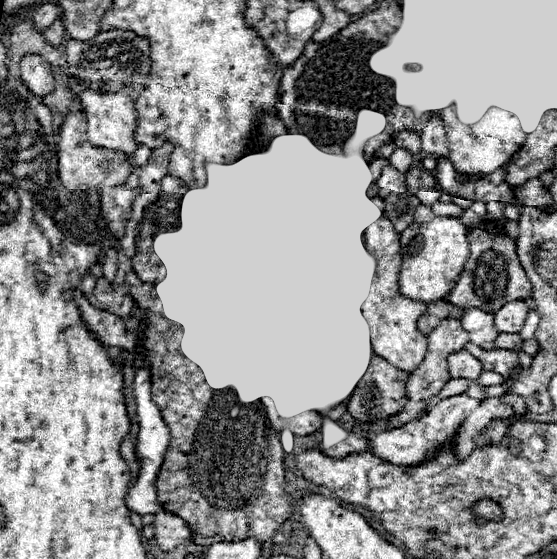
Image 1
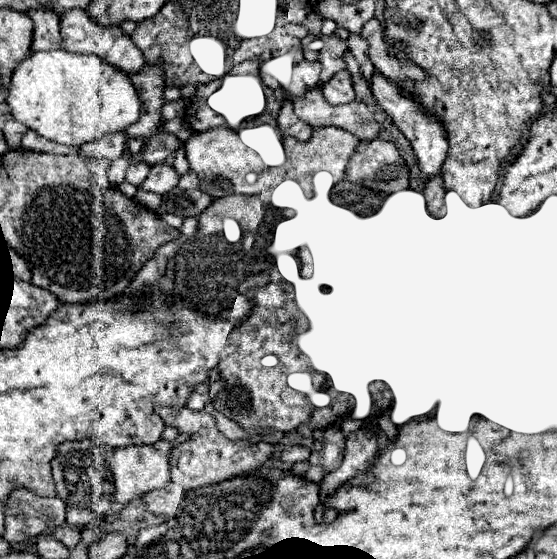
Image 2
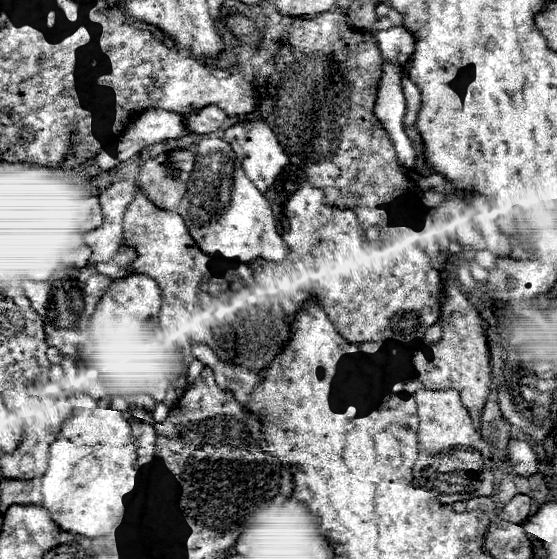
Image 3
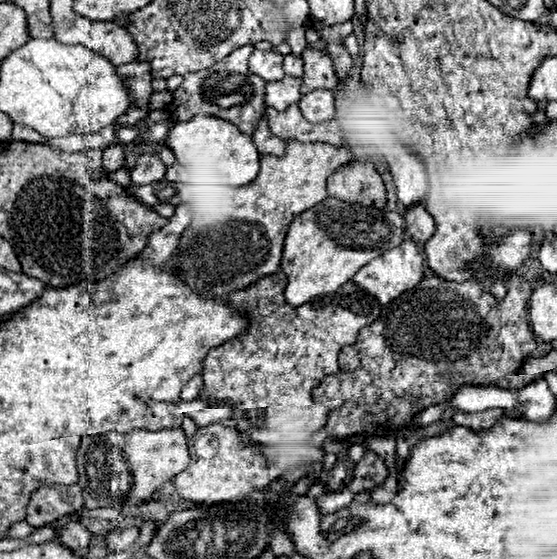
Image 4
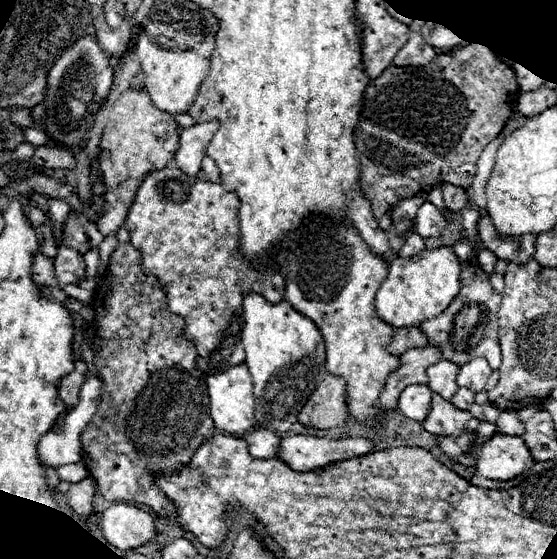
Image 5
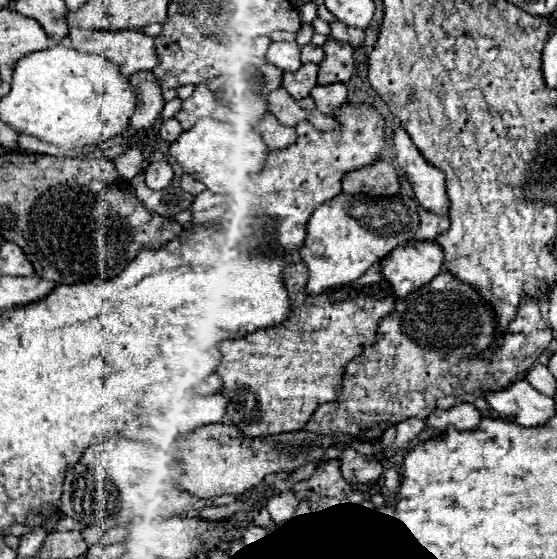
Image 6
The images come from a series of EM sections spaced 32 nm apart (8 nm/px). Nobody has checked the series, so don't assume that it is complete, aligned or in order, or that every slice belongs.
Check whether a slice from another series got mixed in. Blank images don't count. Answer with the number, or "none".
none

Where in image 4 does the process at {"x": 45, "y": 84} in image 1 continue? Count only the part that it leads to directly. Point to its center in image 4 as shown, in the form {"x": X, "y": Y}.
{"x": 120, "y": 540}

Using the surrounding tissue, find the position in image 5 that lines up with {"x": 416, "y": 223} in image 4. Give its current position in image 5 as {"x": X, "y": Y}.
{"x": 267, "y": 442}

